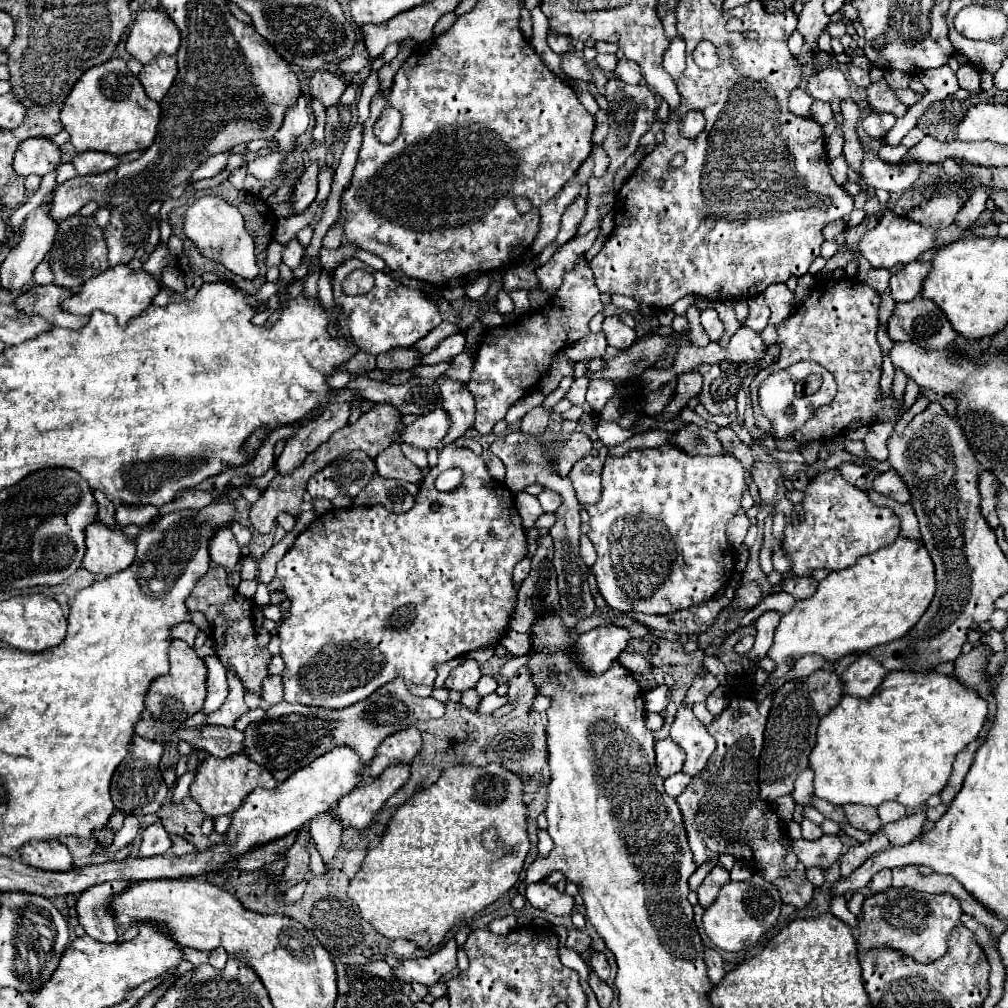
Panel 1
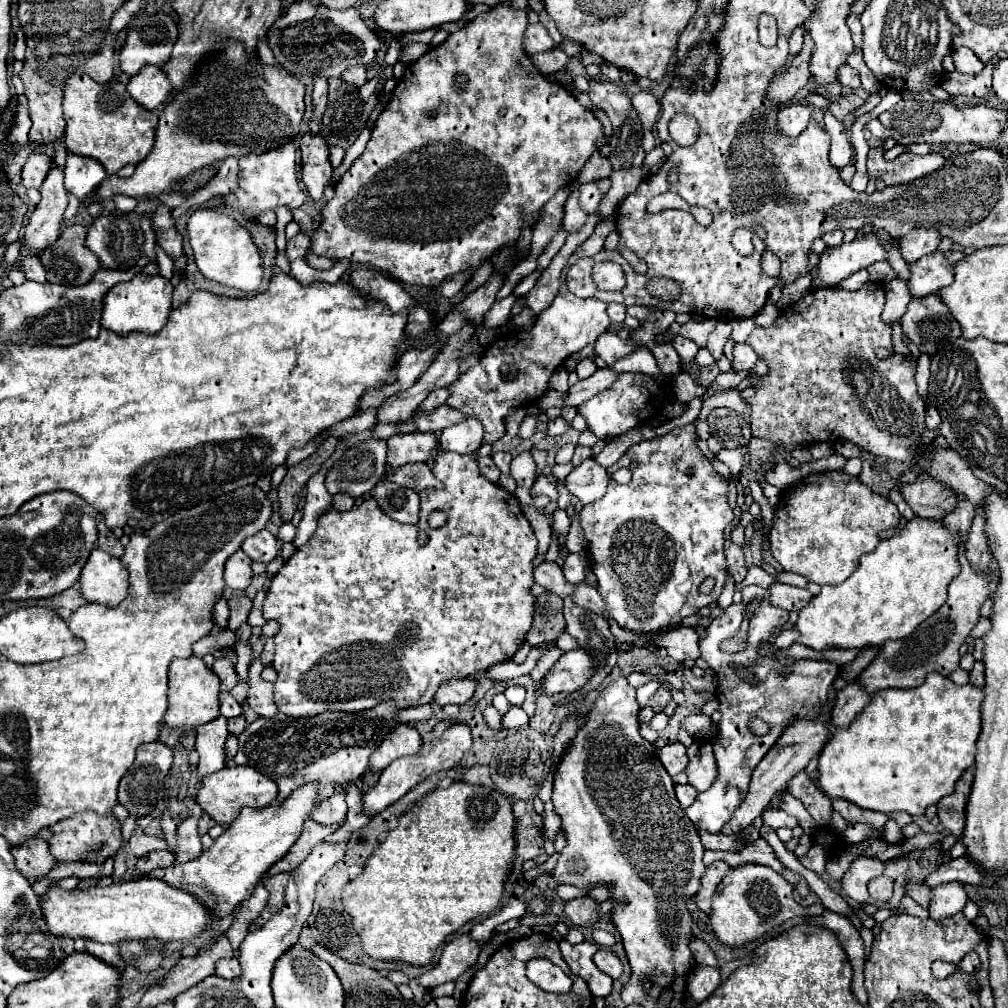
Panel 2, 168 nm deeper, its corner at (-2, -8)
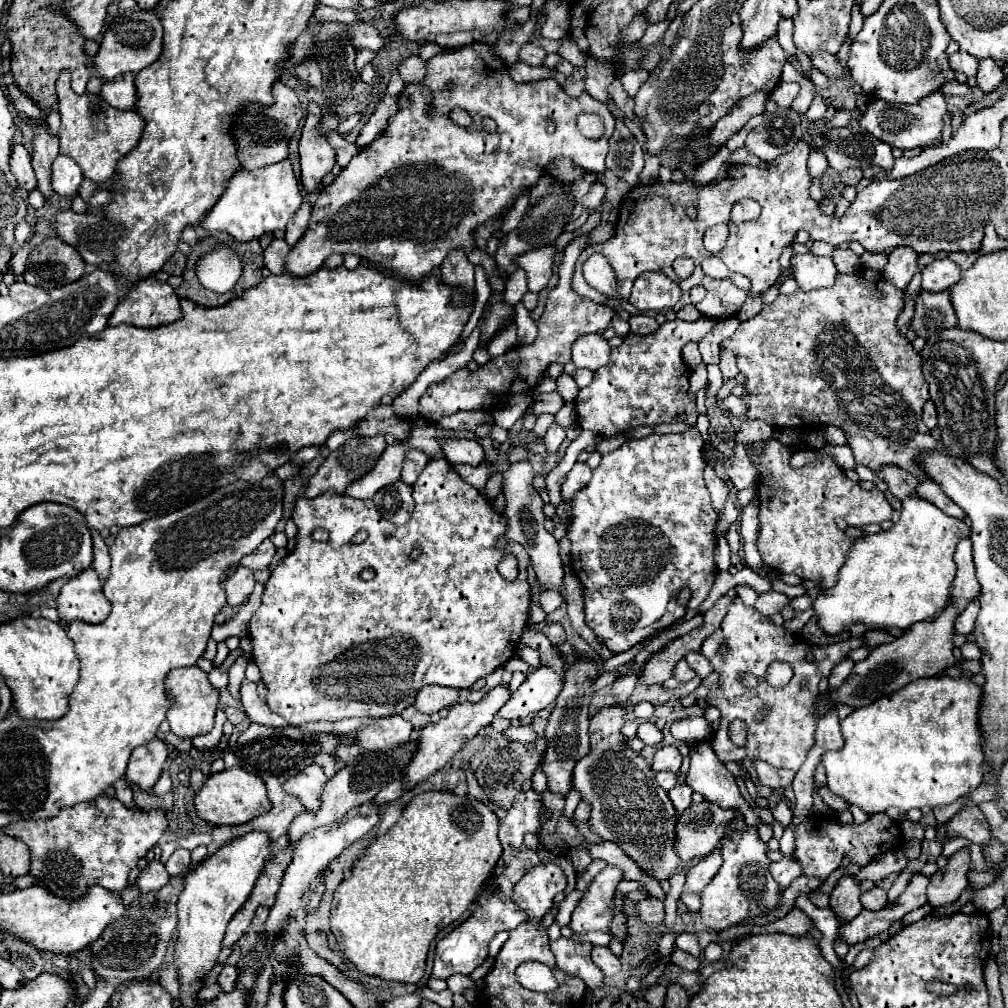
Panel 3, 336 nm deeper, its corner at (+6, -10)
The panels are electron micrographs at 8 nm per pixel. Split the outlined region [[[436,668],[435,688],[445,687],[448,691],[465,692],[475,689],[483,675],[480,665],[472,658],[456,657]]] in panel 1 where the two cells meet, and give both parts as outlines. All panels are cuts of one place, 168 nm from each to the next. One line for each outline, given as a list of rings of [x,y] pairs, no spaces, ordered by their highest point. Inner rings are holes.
[[[456,657],[443,664],[437,665],[437,677],[435,680],[435,688],[444,687],[445,680],[447,680],[450,672],[455,670],[457,666],[462,665],[466,661],[466,658]]]
[[[467,658],[462,665],[457,666],[455,670],[450,672],[447,680],[445,680],[444,687],[448,691],[457,692],[475,689],[482,675],[481,667],[477,661]]]

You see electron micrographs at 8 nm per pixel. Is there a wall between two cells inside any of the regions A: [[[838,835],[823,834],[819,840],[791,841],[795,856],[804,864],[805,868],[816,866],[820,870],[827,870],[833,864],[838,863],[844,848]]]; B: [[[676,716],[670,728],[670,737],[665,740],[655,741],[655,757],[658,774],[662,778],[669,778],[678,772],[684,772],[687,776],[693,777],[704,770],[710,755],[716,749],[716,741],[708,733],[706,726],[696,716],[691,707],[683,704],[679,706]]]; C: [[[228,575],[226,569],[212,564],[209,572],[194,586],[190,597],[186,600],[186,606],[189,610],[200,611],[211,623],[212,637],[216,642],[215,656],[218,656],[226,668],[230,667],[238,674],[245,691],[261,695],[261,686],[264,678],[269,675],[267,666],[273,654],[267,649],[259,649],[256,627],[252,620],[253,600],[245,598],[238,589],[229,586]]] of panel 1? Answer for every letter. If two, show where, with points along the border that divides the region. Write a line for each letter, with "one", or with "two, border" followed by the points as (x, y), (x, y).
A: one
B: two, border (669, 738), (685, 754), (682, 771)
C: one

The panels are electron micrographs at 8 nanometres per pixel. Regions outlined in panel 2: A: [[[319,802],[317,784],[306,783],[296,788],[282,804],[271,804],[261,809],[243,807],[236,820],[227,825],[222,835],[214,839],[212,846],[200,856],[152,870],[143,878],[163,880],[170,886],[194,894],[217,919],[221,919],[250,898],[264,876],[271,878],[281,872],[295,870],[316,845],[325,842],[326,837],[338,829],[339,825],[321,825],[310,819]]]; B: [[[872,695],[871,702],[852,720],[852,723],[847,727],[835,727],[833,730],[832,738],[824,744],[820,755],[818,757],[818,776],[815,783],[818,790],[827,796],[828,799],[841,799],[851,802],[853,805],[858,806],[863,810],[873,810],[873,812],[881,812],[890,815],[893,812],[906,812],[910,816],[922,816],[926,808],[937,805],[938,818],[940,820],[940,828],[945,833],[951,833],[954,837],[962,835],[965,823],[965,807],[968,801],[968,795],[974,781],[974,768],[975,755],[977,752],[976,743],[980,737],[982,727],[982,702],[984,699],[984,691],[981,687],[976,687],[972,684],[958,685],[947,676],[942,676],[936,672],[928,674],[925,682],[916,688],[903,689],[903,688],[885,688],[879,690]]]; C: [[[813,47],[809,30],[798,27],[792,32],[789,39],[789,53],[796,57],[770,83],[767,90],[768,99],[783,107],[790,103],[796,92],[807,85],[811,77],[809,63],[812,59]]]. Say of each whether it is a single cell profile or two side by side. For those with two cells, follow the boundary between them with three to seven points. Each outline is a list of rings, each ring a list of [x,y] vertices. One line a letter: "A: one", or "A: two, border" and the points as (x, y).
A: two, border (309, 819), (303, 823), (300, 834), (295, 842), (264, 875)
B: two, border (972, 767), (968, 767), (959, 776), (952, 791), (937, 805)
C: two, border (804, 29), (802, 32), (802, 47), (797, 55)

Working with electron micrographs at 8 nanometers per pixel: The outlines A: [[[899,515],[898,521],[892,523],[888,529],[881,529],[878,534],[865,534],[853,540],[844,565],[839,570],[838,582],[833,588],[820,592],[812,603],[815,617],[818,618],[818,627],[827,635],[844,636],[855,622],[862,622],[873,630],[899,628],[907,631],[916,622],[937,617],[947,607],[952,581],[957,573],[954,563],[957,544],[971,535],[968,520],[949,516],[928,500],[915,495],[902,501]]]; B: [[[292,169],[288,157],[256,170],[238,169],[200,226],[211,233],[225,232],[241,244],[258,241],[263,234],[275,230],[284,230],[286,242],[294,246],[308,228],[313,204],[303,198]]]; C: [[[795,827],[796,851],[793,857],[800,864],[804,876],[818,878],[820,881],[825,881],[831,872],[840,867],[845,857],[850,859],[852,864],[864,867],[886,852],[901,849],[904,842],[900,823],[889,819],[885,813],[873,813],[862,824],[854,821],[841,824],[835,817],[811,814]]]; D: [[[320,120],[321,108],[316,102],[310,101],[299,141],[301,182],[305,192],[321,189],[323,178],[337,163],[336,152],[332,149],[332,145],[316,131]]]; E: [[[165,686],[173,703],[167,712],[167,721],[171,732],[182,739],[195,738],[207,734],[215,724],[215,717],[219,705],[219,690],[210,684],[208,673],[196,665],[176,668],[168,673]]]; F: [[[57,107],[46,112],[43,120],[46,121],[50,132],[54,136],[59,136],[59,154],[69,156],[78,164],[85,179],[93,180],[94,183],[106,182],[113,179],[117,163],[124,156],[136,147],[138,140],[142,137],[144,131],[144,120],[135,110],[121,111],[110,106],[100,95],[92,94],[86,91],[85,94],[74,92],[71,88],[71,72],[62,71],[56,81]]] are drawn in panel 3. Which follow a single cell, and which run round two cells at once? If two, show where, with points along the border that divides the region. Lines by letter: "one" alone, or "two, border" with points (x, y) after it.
A: one
B: two, border (304, 200), (287, 222), (285, 230)
C: one
D: one
E: one
F: two, border (56, 107), (61, 121), (57, 132), (58, 135)

